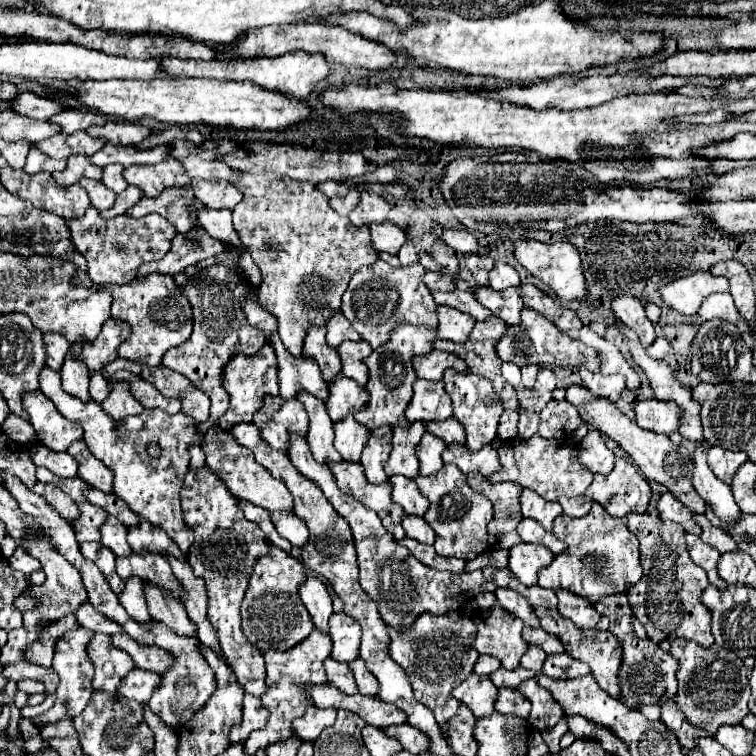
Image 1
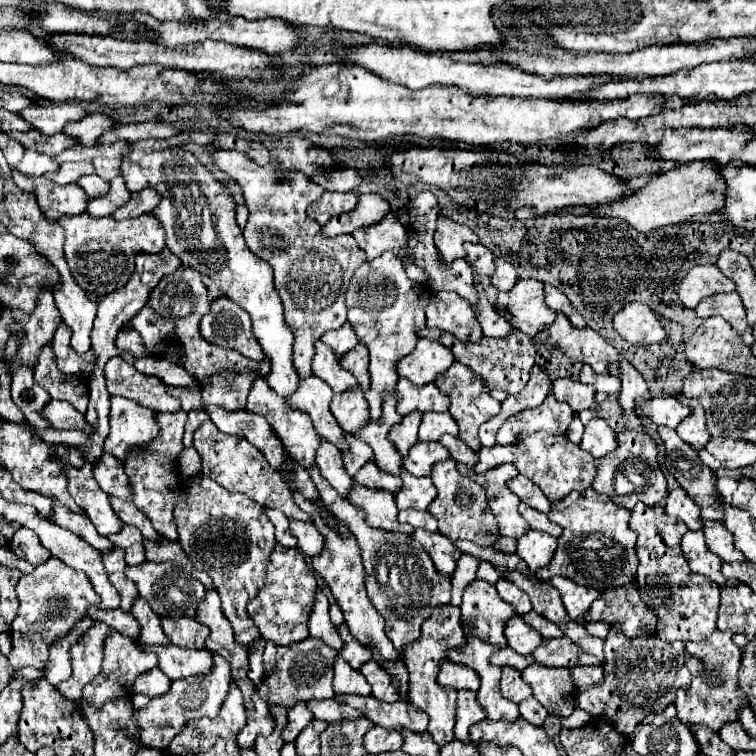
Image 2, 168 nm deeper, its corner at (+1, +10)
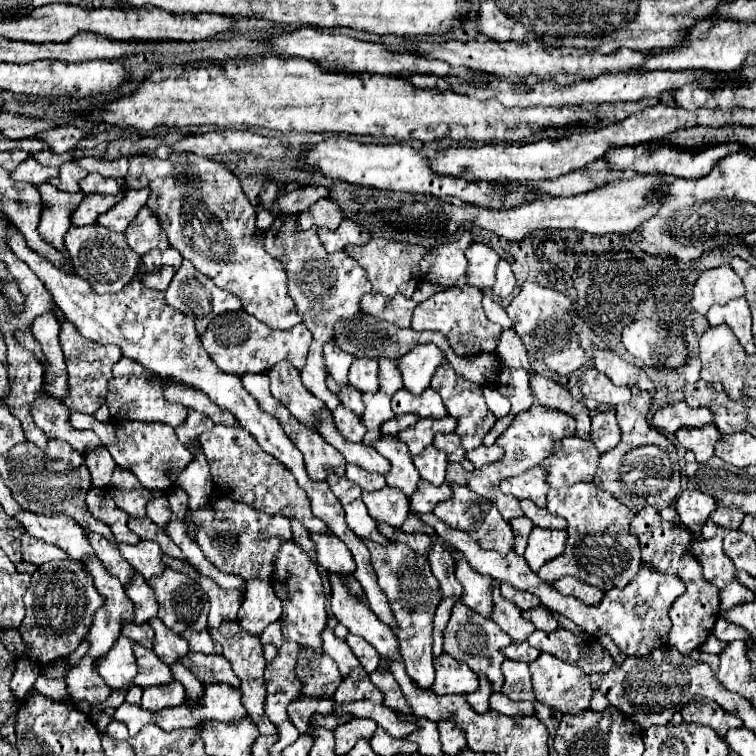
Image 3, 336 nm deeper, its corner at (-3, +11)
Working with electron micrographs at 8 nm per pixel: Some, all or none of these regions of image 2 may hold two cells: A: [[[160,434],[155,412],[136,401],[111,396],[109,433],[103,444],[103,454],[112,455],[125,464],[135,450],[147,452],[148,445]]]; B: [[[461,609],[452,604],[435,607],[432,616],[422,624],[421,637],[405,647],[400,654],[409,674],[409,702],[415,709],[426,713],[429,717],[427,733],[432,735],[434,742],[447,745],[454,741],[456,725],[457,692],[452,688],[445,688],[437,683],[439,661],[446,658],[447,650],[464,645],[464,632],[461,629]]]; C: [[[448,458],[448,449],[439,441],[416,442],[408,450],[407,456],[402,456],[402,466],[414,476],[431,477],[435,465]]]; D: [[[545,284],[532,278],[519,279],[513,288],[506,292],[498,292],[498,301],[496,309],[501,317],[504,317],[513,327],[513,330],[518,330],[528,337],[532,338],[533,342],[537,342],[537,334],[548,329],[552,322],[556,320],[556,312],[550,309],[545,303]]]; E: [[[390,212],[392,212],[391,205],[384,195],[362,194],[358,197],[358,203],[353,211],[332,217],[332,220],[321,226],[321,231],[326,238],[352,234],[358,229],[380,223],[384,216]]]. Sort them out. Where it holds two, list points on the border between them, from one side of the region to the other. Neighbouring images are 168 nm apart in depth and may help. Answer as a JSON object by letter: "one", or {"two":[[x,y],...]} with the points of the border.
{"A":"one","B":"one","C":"one","D":"one","E":"one"}

